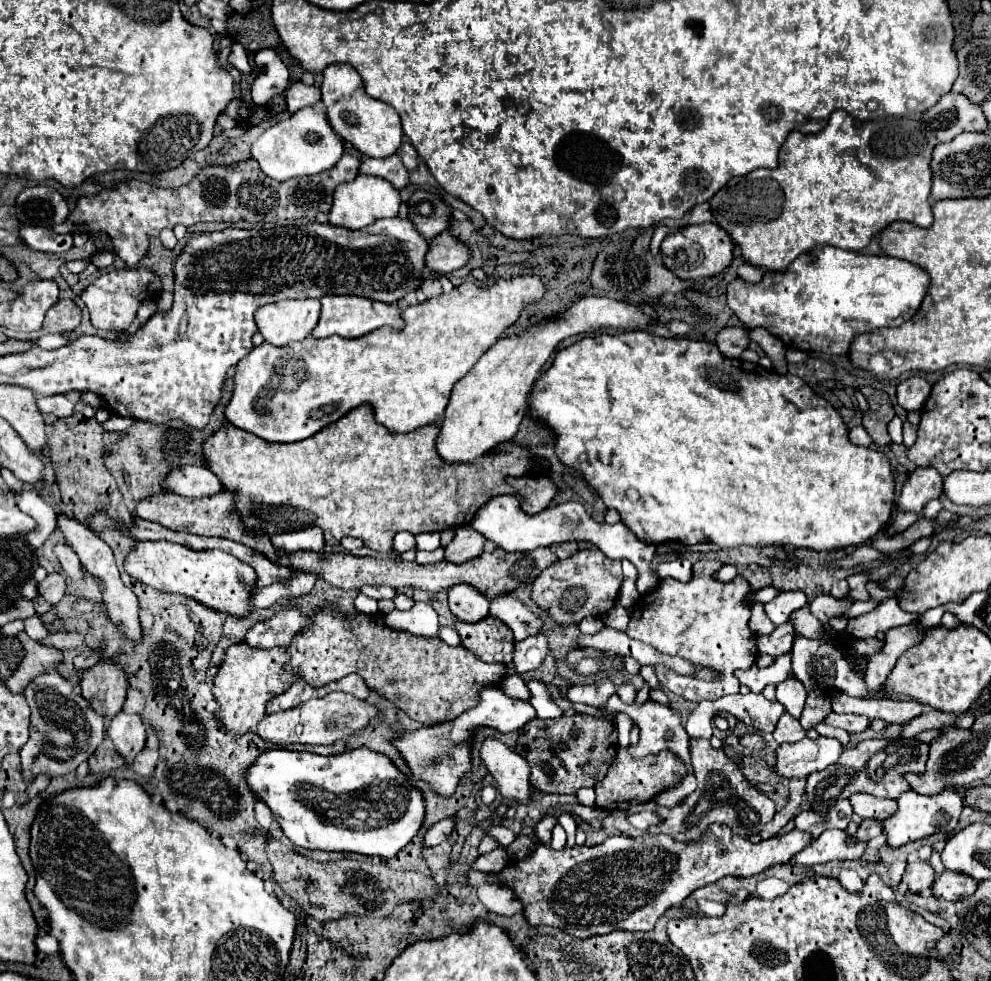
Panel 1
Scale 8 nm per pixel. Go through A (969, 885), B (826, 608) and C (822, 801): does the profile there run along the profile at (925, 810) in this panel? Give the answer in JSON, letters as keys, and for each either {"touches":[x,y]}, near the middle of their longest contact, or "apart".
{"A":"apart","B":"apart","C":{"touches":[903,792]}}

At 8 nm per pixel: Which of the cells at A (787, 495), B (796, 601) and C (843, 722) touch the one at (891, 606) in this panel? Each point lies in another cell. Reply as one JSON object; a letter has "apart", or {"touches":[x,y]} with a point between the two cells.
{"A":"apart","B":"apart","C":"apart"}

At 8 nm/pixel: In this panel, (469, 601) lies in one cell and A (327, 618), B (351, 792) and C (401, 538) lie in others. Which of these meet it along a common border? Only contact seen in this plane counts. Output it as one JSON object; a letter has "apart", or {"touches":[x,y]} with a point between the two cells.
{"A":"apart","B":"apart","C":"apart"}

